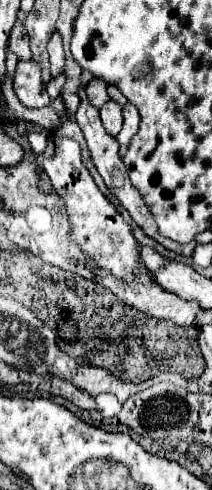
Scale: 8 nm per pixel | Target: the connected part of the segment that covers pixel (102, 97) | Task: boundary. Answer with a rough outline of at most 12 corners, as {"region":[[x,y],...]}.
{"region":[[92,79],[86,85],[88,101],[98,109],[108,103],[106,83]]}

